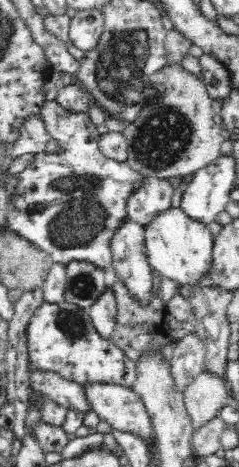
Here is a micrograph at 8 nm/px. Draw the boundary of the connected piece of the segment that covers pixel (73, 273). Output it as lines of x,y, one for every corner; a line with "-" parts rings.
73,260
67,264
67,285
64,301
88,310
101,296
110,293
105,286
105,271
85,260

